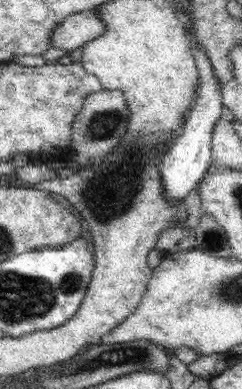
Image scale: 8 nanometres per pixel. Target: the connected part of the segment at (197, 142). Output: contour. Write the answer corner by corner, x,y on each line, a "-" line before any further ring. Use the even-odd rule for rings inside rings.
196,40
191,41
190,45
200,76
199,100
192,113
186,115
188,119
183,123
184,129
174,140
167,158
162,159
159,174
163,183
163,194
173,203
181,203
189,196
189,192
197,187
197,182
204,176
209,162
212,162
213,126
221,116
222,107
222,88
213,73
208,54
205,54
203,47
199,46

